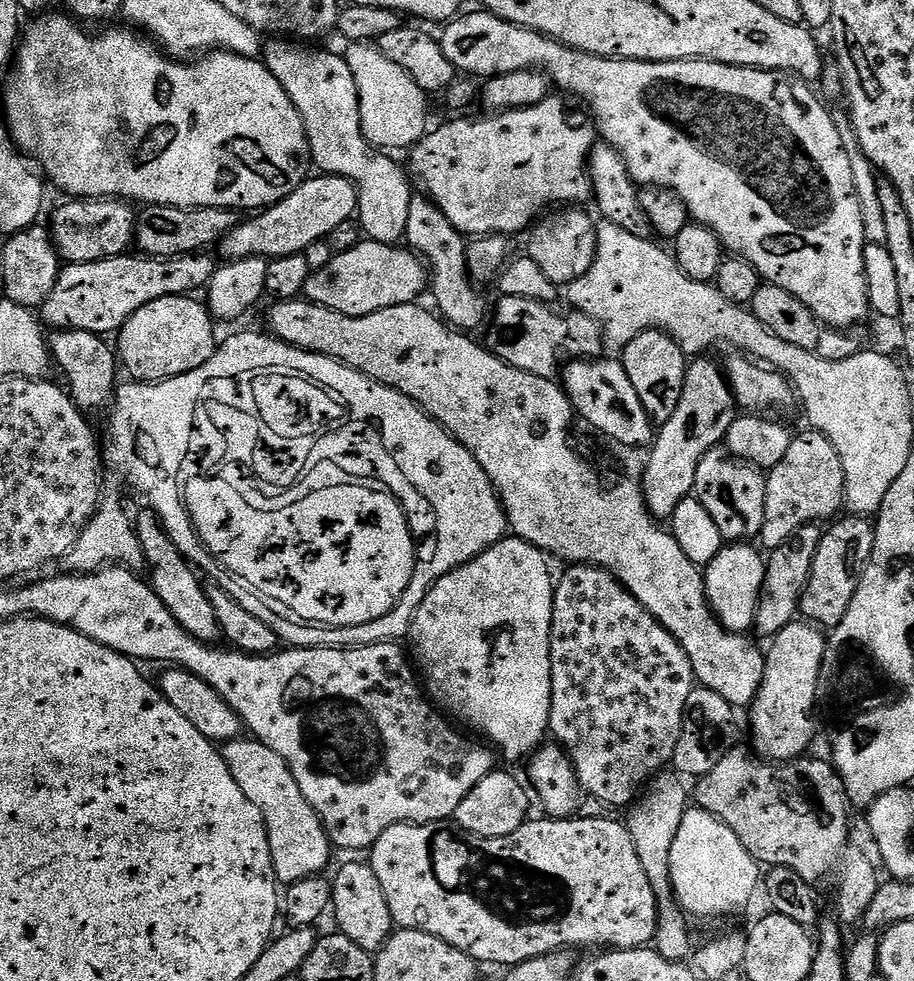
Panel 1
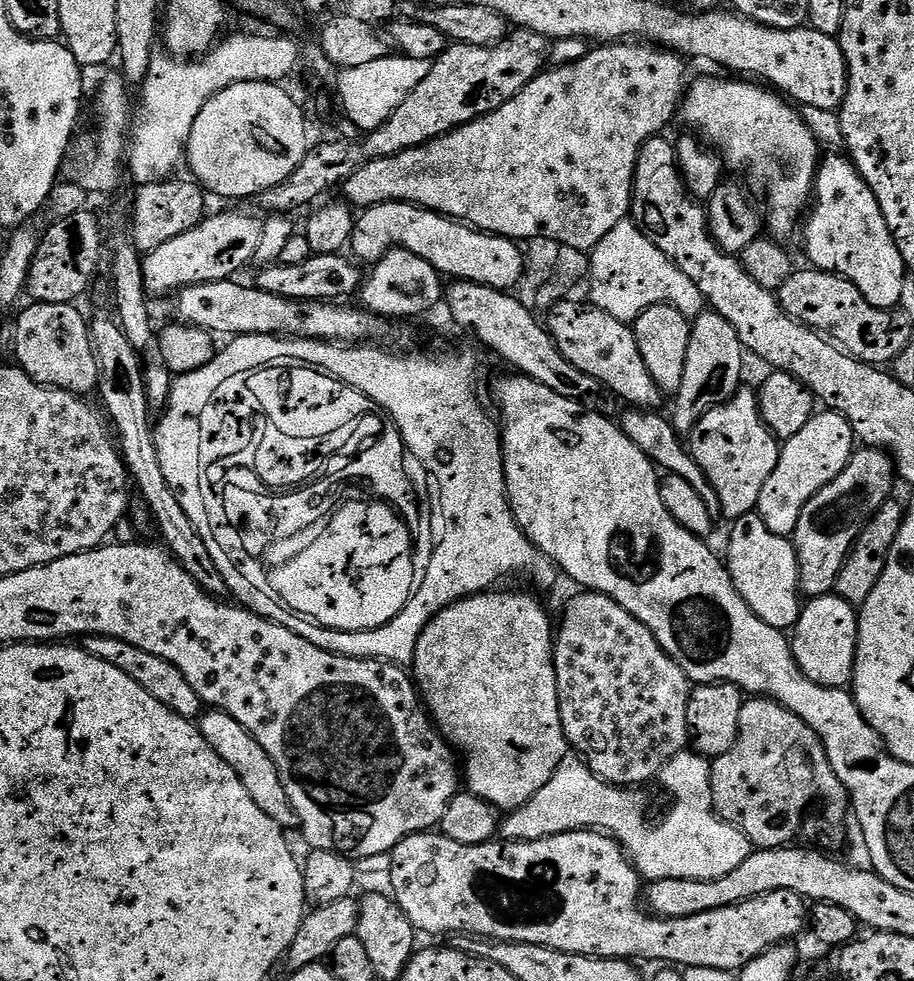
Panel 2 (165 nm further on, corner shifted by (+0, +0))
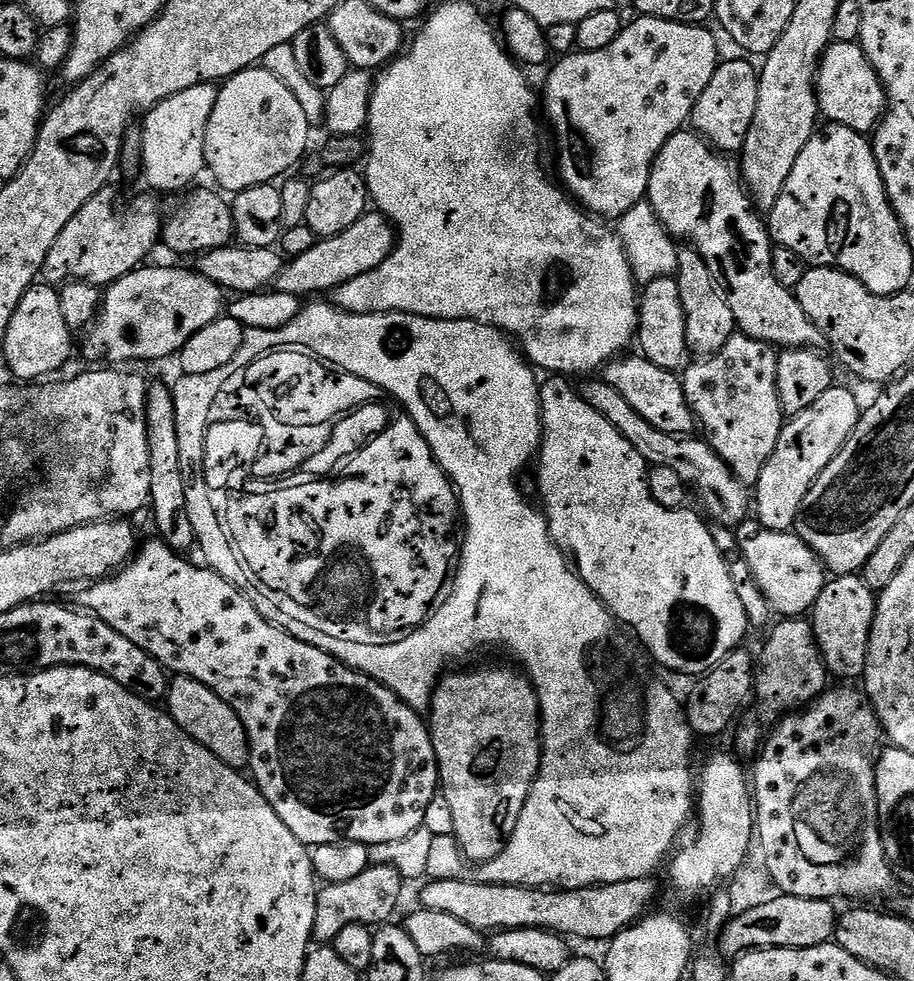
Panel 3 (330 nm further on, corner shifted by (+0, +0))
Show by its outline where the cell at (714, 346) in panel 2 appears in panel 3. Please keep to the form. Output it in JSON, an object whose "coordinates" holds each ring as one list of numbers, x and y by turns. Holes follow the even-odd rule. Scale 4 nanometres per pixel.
{"coordinates":[[684,246,679,249,674,279,678,282,678,294,682,294,682,310,686,314,688,351,696,358,712,356,722,350,732,336,737,335,734,310,730,310,726,294,718,286,714,274,710,274,710,266,706,266,702,254,698,254,695,248]]}

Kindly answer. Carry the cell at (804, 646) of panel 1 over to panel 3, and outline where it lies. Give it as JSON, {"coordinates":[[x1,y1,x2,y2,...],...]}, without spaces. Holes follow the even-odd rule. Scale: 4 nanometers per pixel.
{"coordinates":[[863,575,837,576,824,585,818,594,816,604,810,613,814,638,820,647,824,665,833,677,841,676,841,681,856,682,863,677,868,661,868,643,872,633,872,623,876,617,877,593,866,586]]}

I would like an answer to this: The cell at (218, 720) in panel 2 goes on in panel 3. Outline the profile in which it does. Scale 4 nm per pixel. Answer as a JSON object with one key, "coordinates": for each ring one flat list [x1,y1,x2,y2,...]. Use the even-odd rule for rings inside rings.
{"coordinates":[[176,676,168,686,166,711,183,732,190,734,202,746,206,746,206,750,226,762,226,766,237,770,249,767,252,755,246,730,238,714,234,714,234,710,230,710,230,706,226,706,226,702,222,702,222,698,214,694,214,690,202,686,202,682,189,676]]}

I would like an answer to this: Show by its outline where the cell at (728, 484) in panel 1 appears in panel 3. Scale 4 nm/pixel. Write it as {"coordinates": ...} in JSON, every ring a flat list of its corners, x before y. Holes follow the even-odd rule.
{"coordinates":[[737,334,712,356,696,358,683,369,684,393,699,427,704,427,703,439,730,466,730,470,746,485,754,486,762,474,762,466,774,454,778,438,782,434,786,417,778,398,778,352,775,347,758,338]]}

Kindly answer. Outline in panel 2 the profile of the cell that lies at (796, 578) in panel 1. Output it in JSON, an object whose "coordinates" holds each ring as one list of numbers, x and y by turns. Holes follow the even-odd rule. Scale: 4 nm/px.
{"coordinates":[[864,446,853,451,846,470,842,470,830,486,822,486,822,490,806,502,802,518,798,518,798,526,790,538,796,548,800,590,805,597,826,596,835,589,838,574,858,534,862,534,868,519,887,500,893,499,892,483,897,483,897,480,898,473,892,457,881,449]]}

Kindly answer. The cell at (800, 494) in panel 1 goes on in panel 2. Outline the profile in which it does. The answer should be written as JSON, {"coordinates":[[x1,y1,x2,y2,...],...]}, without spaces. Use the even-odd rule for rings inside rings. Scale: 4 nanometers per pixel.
{"coordinates":[[831,410,817,411,810,422,806,422,806,426,794,434,794,438,783,441,778,466,774,466,774,474,770,474,766,486,762,486,756,507,762,522,766,522,771,532,791,538,798,526,798,518,802,518,806,502,810,502,810,498,814,498,822,486,830,486,830,482,834,482,834,478,846,470,856,443,857,438,848,419]]}

